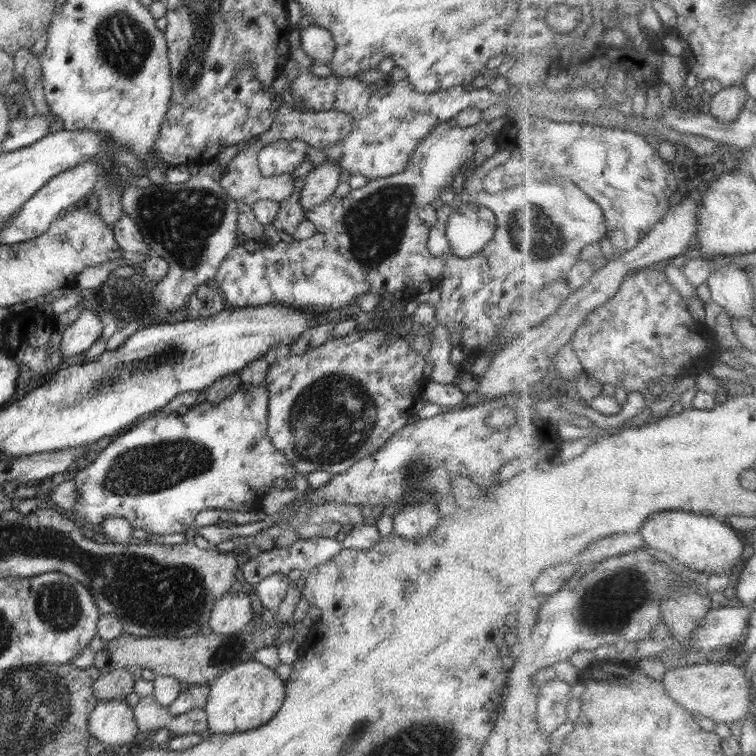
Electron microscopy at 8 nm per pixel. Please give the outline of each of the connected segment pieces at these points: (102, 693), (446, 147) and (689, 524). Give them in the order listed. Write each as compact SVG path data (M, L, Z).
M116 668L110 672L104 672L94 682L94 697L99 701L125 700L126 696L135 691L133 670Z
M487 115L468 127L441 122L416 146L404 171L387 178L369 180L364 188L352 190L346 198L333 195L319 206L306 209L305 218L313 222L317 230L311 238L290 243L281 240L272 249L262 248L256 252L247 252L242 243L237 244L220 264L212 284L223 294L228 306L244 308L282 304L312 314L325 314L348 304L354 305L354 300L366 292L384 294L402 290L404 299L414 299L424 282L440 281L445 266L444 260L429 253L427 240L430 228L418 216L417 208L431 205L440 191L452 184L462 165L474 158L477 146L496 131L498 119Z
M664 510L653 514L644 525L641 532L648 547L661 555L668 556L684 566L690 566L698 573L711 575L716 573L730 573L734 566L743 562L744 551L748 549L750 541L738 534L738 529L727 522L720 522L714 516L696 514L688 510Z

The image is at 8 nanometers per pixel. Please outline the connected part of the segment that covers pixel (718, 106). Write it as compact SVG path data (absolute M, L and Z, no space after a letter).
M746 81L736 86L730 86L712 98L711 113L725 124L736 123L741 120L750 98Z

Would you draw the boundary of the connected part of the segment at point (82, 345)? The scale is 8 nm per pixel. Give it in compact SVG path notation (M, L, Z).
M84 308L78 319L62 332L60 351L68 358L86 352L102 336L102 319L96 311Z

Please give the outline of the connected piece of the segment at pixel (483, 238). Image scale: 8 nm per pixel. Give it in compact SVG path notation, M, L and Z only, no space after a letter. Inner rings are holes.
M465 204L455 205L455 210L449 214L446 223L448 244L457 257L471 257L480 252L496 232L497 220L494 212L489 208L479 208L477 215L472 218L466 216L459 218L458 212L463 214L470 212L469 207ZM466 219L472 219L472 222L467 222Z

